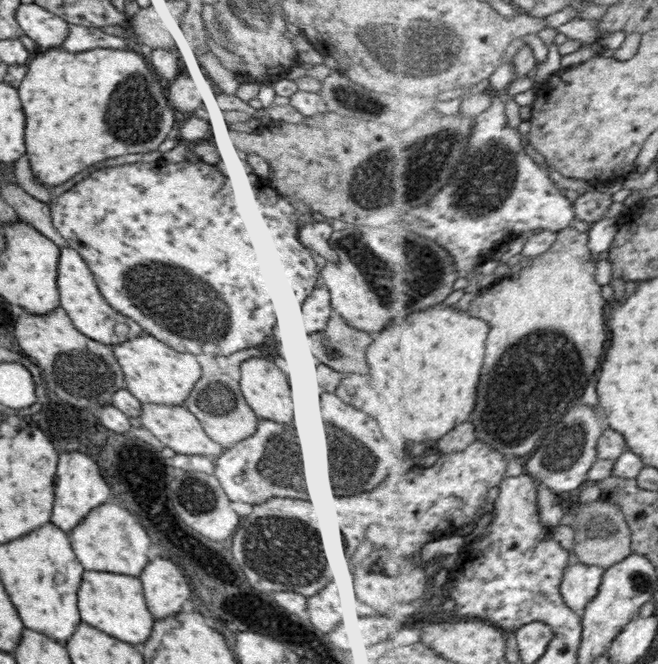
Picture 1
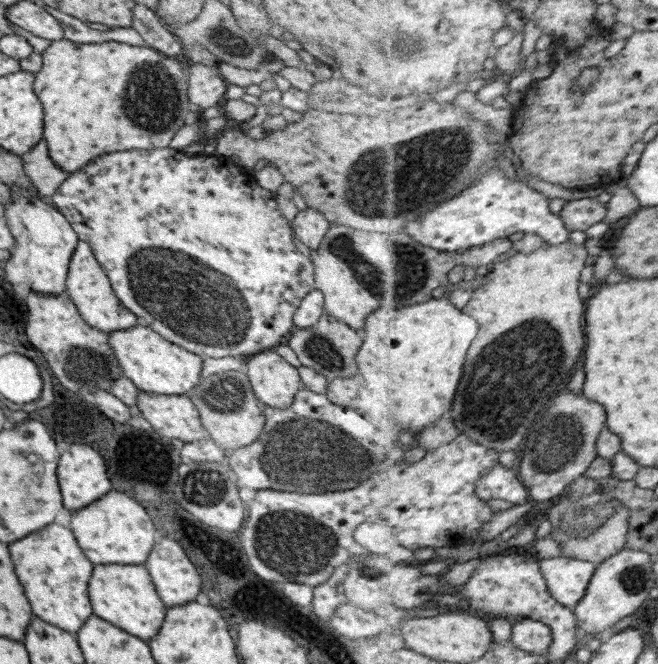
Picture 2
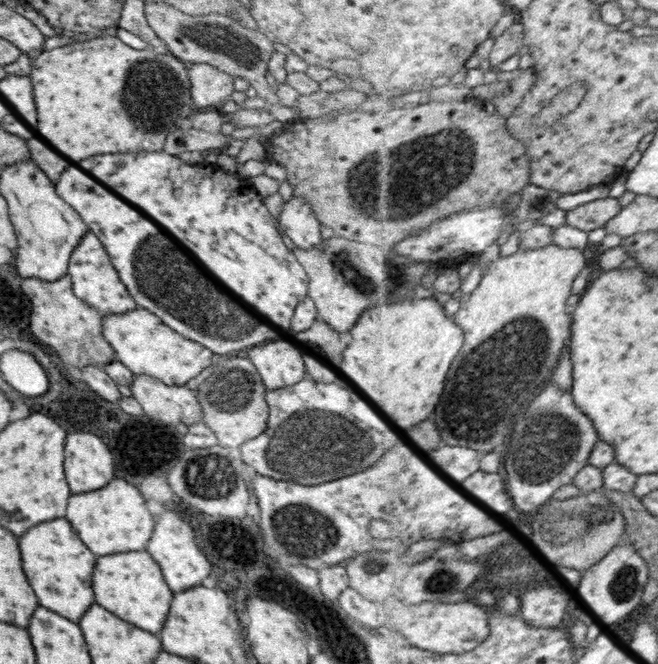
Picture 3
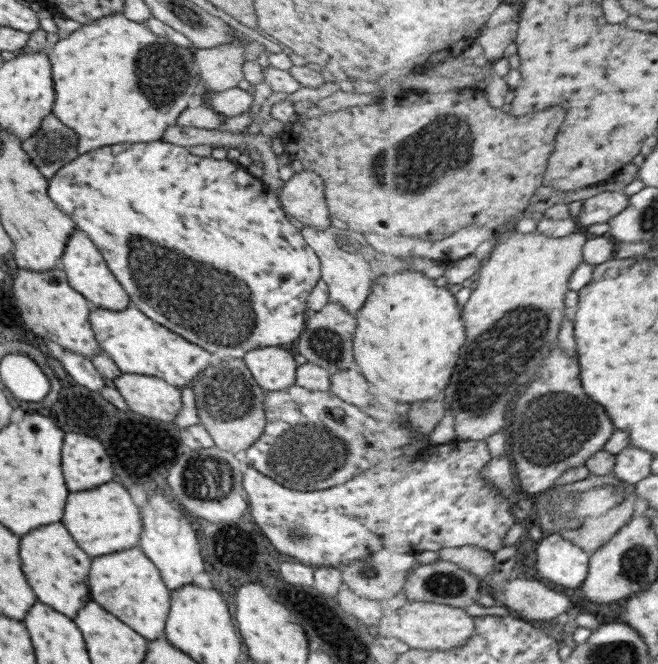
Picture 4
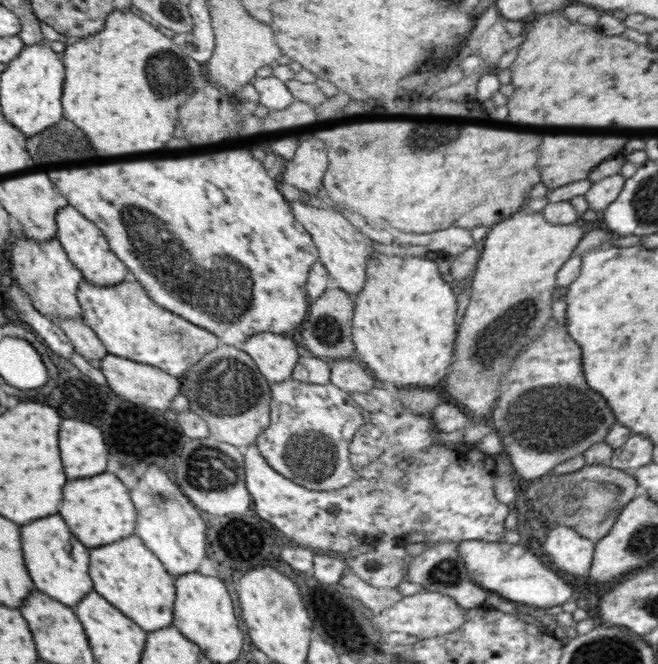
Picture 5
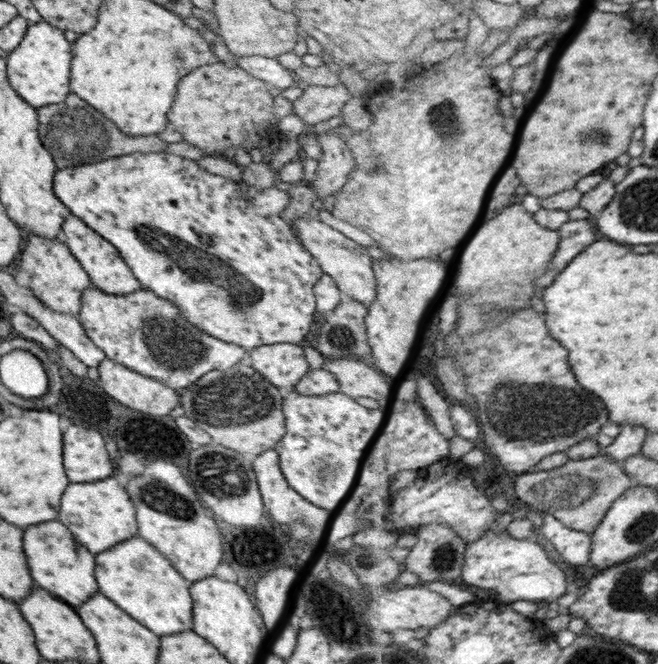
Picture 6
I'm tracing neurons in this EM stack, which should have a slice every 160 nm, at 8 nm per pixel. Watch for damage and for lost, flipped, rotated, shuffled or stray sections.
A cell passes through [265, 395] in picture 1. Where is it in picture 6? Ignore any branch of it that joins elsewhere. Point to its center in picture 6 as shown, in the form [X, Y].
[283, 365]

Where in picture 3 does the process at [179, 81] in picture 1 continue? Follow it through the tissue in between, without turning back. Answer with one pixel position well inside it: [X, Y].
[208, 87]

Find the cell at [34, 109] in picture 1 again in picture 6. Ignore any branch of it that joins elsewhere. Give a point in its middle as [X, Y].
[127, 67]

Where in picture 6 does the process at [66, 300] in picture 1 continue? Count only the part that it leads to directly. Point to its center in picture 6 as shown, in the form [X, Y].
[109, 273]

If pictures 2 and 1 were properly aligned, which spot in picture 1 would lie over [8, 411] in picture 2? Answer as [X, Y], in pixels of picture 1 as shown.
[4, 412]

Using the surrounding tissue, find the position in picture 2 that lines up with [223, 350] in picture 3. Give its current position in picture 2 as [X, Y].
[216, 358]

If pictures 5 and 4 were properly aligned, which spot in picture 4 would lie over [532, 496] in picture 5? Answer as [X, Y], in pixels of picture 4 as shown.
[532, 500]

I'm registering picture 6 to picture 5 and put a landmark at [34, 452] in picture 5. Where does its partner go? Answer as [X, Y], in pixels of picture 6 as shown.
[39, 462]

